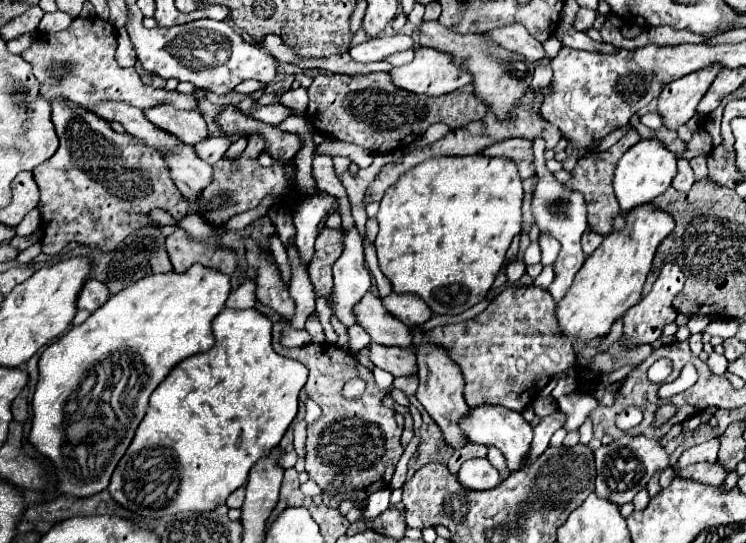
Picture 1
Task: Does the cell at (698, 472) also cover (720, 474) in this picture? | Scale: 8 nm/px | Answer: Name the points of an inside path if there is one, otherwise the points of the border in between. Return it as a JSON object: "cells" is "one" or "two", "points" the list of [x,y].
{"cells":"one","points":[[709,476]]}

